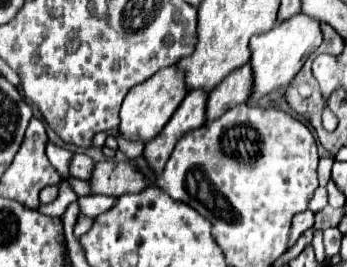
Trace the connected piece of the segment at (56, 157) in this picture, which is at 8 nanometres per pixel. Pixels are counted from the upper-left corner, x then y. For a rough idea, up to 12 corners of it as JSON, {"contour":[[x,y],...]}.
{"contour":[[48,142],[50,162],[60,174],[68,174],[72,152]]}

